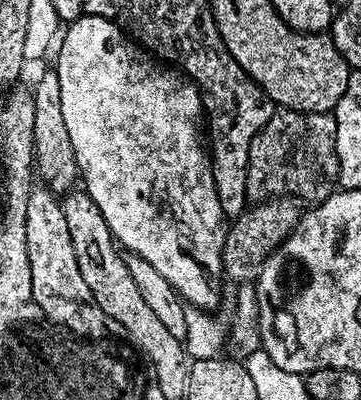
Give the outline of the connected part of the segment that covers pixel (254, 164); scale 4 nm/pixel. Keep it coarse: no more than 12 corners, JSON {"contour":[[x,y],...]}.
{"contour":[[272,112],[249,143],[248,202],[338,185],[331,113]]}

